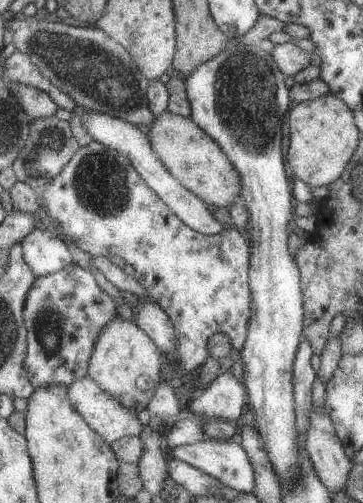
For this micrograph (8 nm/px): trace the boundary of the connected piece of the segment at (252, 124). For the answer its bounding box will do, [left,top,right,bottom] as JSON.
[183,45,301,486]

